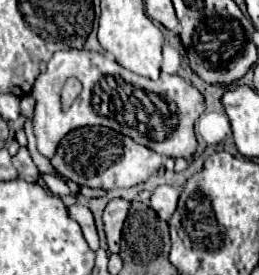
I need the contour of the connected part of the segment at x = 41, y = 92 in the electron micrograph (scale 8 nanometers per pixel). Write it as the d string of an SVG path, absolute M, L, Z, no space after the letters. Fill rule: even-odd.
M87 49L57 51L47 63L47 71L35 79L29 95L35 99L33 127L37 149L47 159L53 159L57 145L69 131L87 125L103 125L115 129L167 157L191 159L197 149L193 125L205 111L201 93L183 77L167 73L157 81L151 81L121 67L111 55L93 53ZM65 77L77 77L83 83L83 91L71 105L69 113L61 113L59 105L59 91Z

